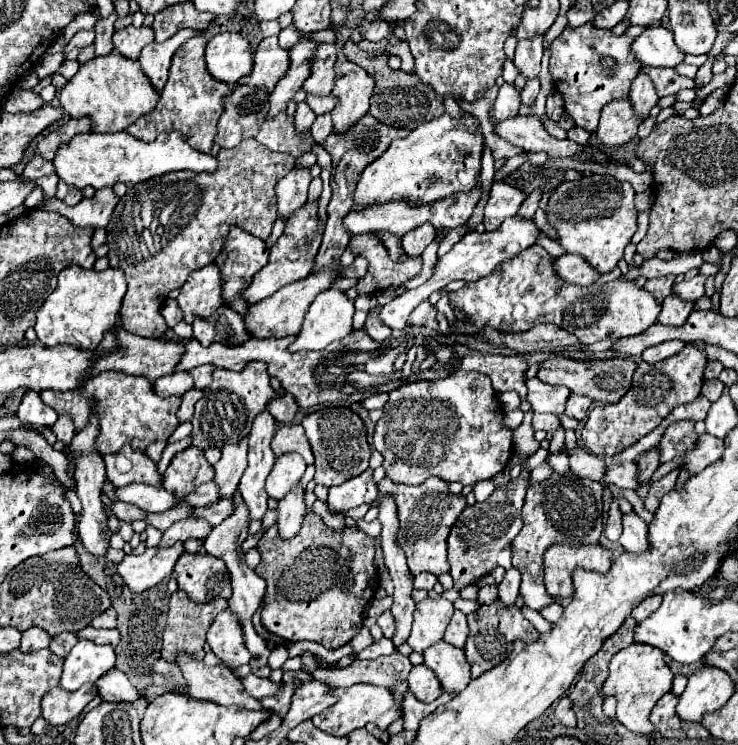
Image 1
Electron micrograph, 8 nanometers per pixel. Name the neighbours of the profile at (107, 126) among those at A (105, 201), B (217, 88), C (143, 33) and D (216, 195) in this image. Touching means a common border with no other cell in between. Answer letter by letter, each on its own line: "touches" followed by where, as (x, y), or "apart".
A: apart
B: touches (144, 114)
C: touches (124, 55)
D: apart

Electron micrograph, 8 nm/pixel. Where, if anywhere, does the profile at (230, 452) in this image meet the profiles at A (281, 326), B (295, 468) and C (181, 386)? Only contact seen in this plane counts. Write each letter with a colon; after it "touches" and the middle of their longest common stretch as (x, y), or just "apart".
A: apart
B: apart
C: apart

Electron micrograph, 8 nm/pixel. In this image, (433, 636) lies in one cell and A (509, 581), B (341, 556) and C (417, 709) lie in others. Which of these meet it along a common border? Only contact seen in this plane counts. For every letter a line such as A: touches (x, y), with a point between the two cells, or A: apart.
A: apart
B: apart
C: apart

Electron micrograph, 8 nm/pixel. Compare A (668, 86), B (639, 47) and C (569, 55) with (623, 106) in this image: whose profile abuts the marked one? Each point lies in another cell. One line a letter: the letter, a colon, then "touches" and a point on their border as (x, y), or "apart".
A: apart
B: apart
C: touches (603, 108)

